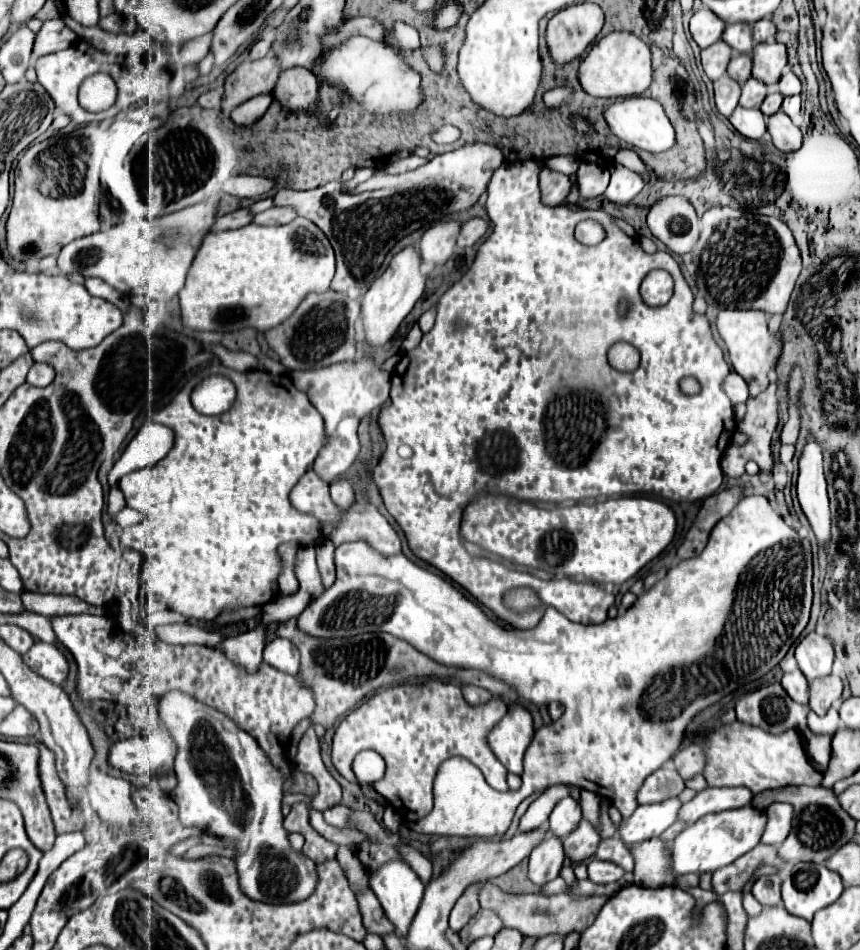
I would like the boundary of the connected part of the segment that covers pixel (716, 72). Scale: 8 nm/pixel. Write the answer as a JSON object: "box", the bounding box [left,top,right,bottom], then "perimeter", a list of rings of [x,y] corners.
{"box":[702,42,732,80],"perimeter":[[[718,42],[714,46],[708,46],[702,50],[702,68],[710,80],[718,80],[722,74],[726,74],[726,66],[732,58],[732,48],[726,42]]]}

